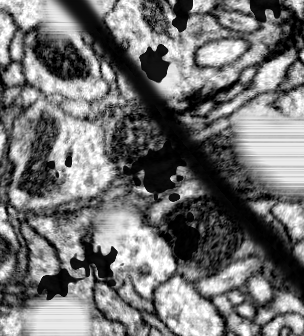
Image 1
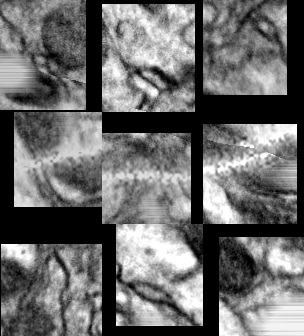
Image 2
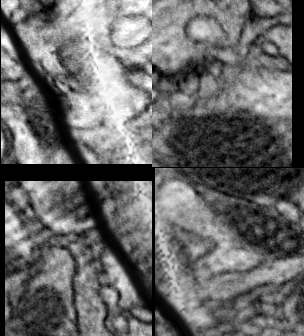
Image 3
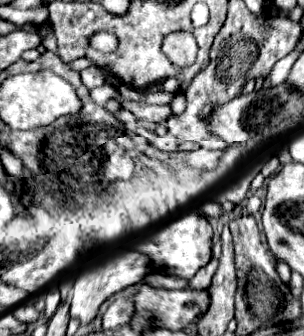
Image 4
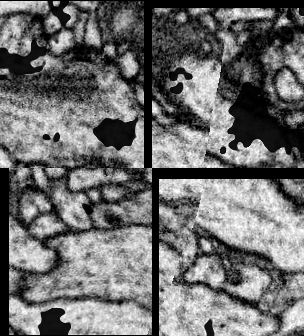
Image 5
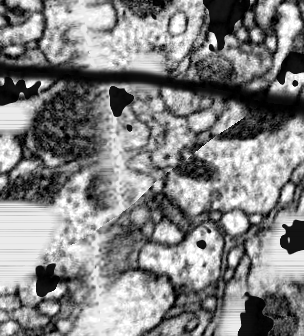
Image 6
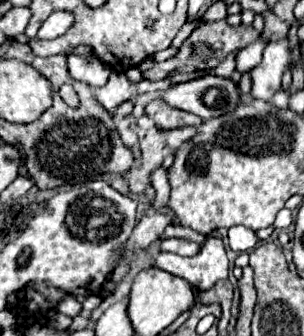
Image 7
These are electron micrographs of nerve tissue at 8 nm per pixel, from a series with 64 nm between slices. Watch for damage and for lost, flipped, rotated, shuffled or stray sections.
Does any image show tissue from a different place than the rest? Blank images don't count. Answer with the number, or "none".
5

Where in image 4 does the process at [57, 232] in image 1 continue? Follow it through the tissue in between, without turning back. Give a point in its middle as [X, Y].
[221, 292]

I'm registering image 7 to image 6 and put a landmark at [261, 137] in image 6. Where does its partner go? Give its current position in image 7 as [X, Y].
[265, 165]

